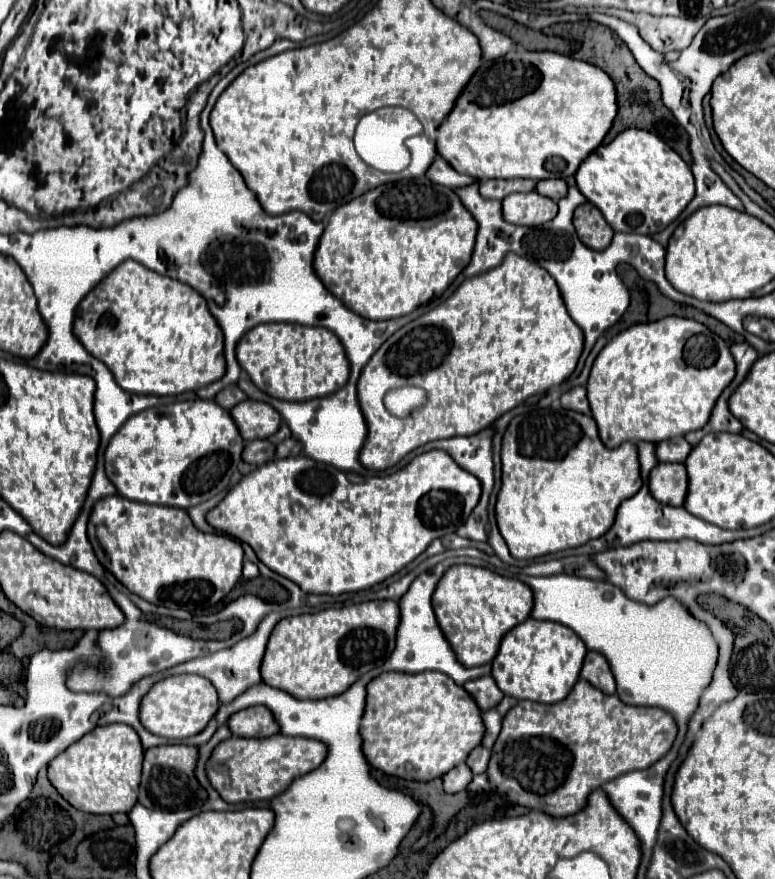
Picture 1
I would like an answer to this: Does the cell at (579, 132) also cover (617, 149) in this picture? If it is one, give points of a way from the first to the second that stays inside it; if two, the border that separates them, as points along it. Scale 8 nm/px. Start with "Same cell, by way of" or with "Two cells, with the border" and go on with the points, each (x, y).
Two cells, with the border (574, 176), (576, 170), (579, 169), (579, 165), (597, 147), (602, 145)

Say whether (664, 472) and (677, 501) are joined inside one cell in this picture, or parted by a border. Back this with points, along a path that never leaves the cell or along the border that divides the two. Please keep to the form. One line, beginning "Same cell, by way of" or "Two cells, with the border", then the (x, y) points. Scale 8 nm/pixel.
Same cell, by way of (668, 489)

